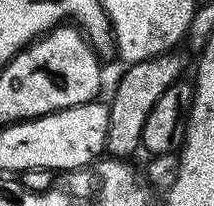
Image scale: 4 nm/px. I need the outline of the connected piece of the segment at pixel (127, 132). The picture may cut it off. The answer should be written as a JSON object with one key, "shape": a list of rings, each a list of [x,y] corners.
{"shape":[[[177,52],[160,54],[142,62],[132,63],[119,80],[113,100],[109,102],[109,118],[107,140],[105,141],[106,153],[116,159],[128,159],[136,149],[141,146],[143,124],[147,124],[147,112],[155,106],[155,100],[171,88],[171,84],[182,77],[185,62]]]}

